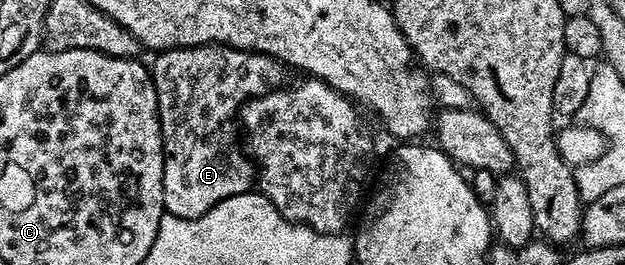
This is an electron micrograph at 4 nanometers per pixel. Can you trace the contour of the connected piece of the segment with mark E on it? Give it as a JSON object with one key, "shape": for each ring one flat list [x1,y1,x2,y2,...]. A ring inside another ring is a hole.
{"shape":[[219,43,203,47,176,47,162,51,151,63,151,74,157,94,157,112,161,122,161,140,165,150,163,197,165,210,175,217,203,217,219,201,241,195,255,183,255,164,239,142,239,112,248,99,258,99,286,86,286,64,258,51,244,51]]}

